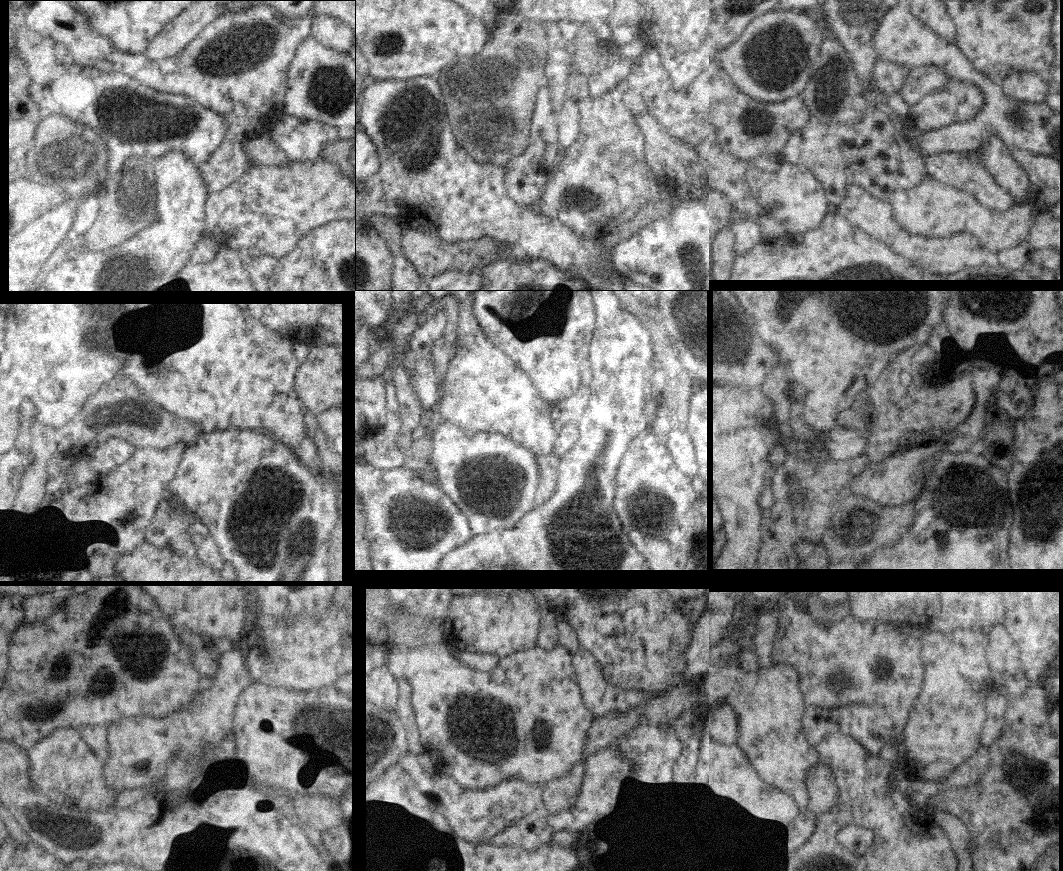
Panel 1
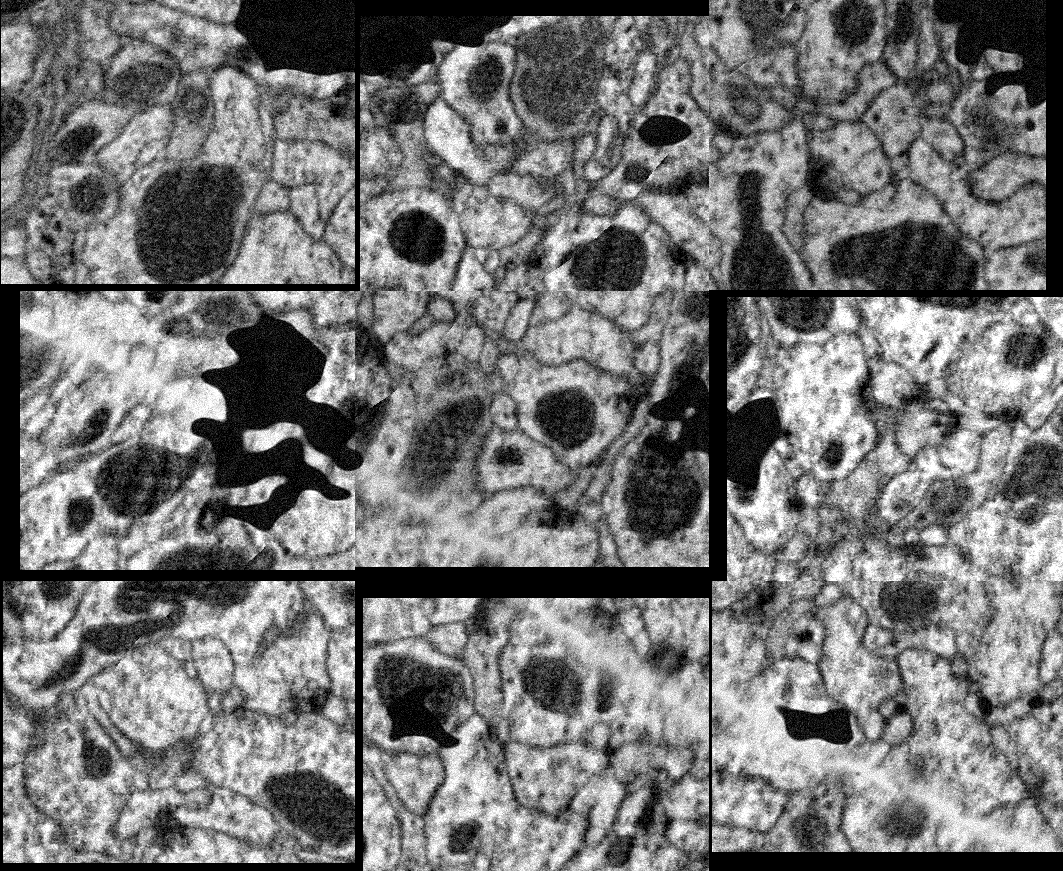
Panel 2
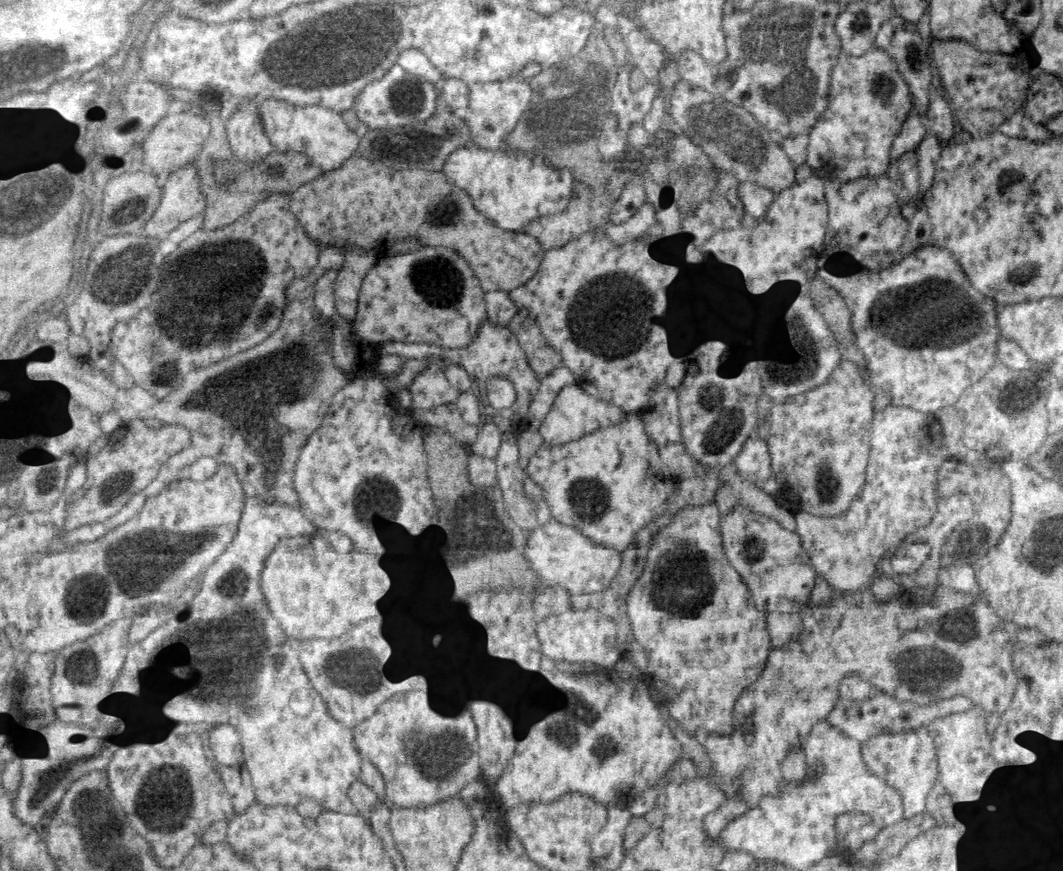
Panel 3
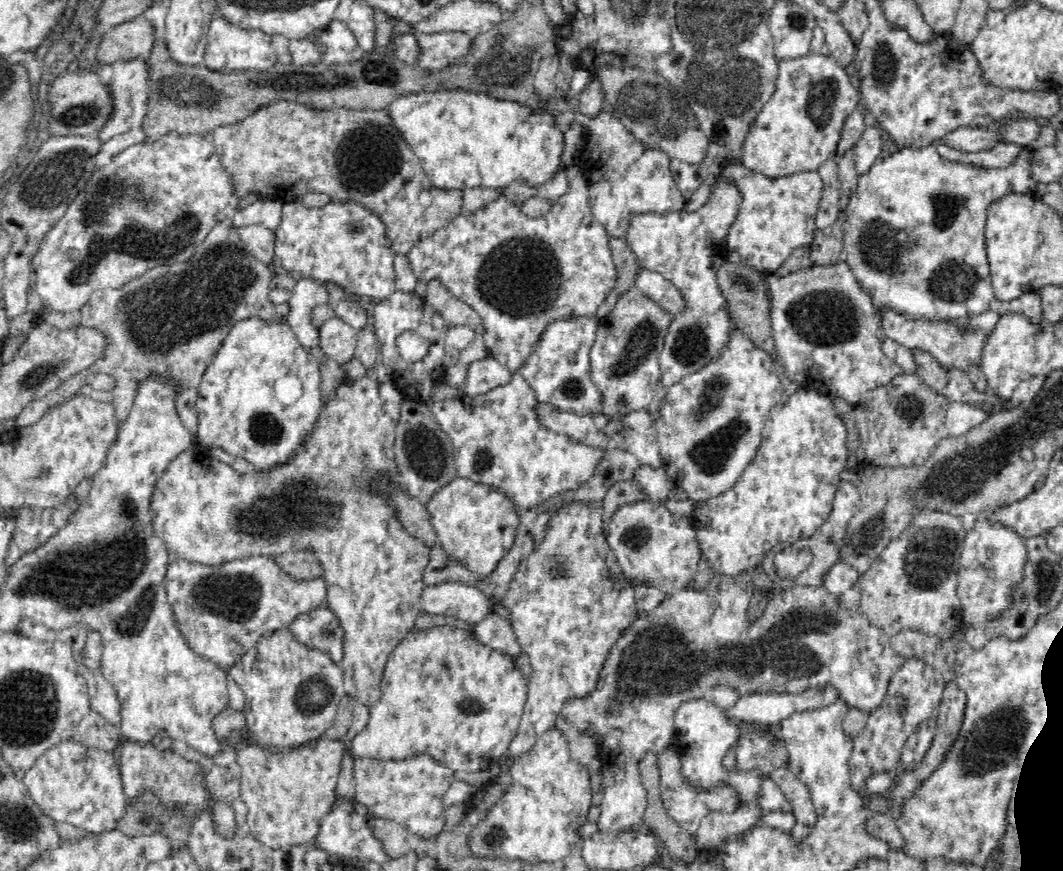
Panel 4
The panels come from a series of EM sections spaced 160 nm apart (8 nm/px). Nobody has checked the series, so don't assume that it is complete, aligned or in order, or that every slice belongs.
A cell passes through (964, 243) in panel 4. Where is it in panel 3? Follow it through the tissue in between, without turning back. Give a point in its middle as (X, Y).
(1002, 204)

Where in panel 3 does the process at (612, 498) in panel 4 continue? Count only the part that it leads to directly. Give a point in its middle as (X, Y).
(733, 489)

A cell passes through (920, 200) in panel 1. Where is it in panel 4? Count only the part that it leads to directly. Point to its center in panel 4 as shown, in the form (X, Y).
(1028, 246)

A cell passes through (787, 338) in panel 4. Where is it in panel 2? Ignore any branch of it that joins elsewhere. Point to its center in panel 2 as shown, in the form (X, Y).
(894, 270)

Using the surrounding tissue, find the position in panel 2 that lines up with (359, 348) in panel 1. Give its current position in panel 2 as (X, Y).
(421, 295)

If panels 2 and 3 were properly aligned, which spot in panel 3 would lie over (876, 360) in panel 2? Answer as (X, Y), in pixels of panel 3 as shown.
(873, 412)

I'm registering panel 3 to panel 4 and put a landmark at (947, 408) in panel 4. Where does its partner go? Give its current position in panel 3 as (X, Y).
(1048, 393)

